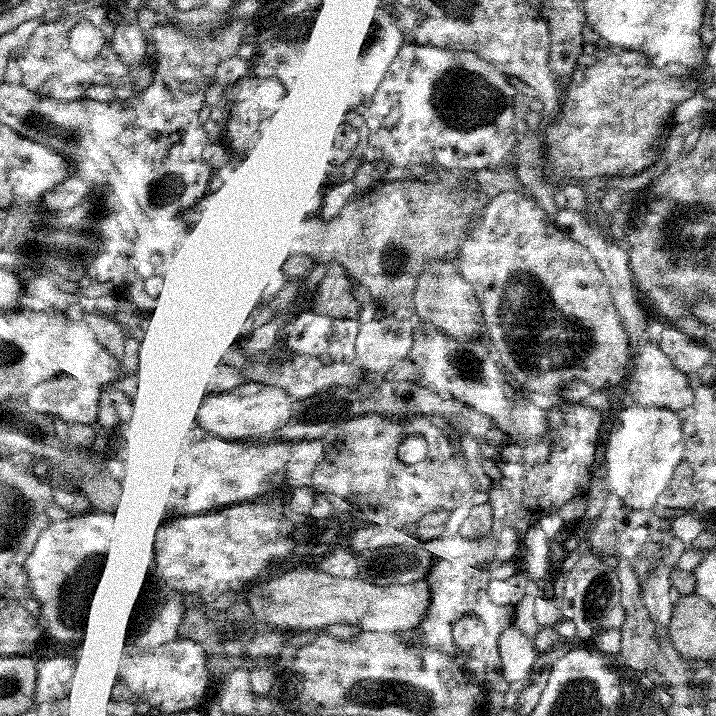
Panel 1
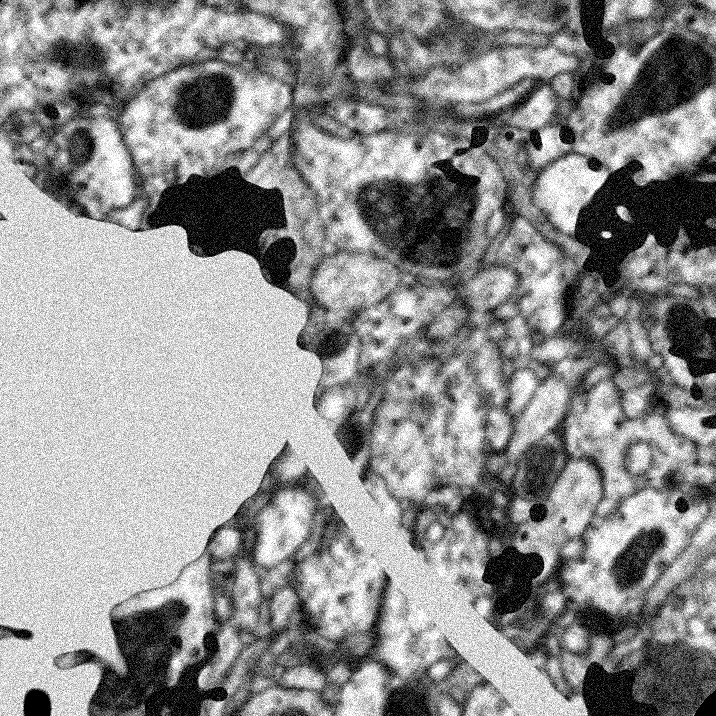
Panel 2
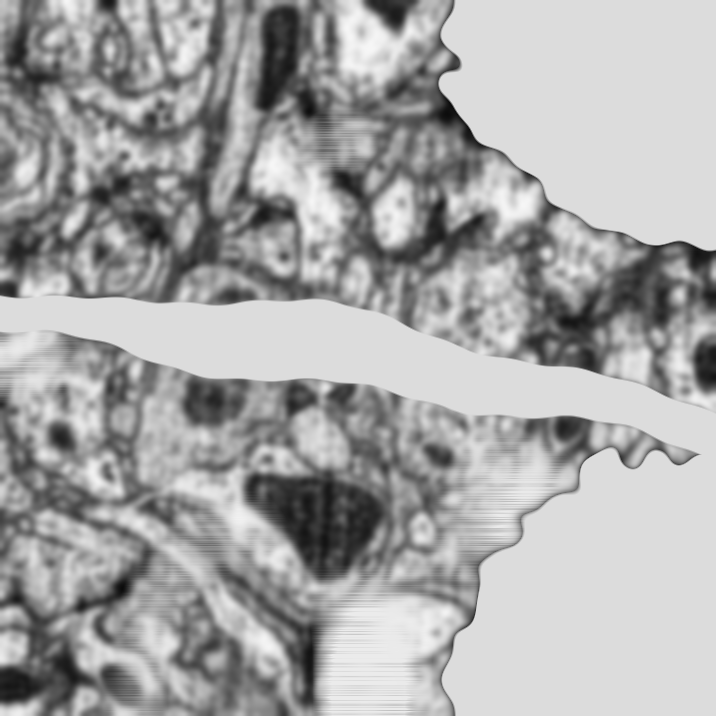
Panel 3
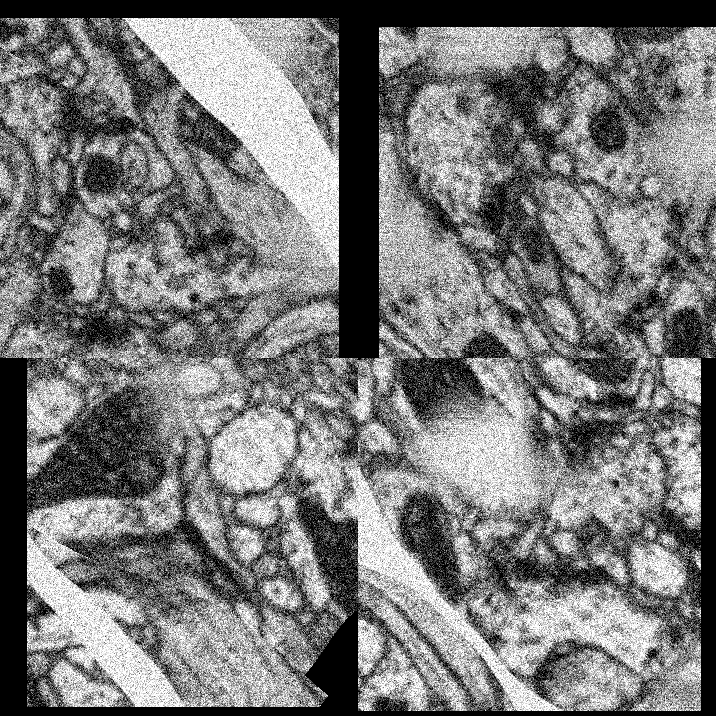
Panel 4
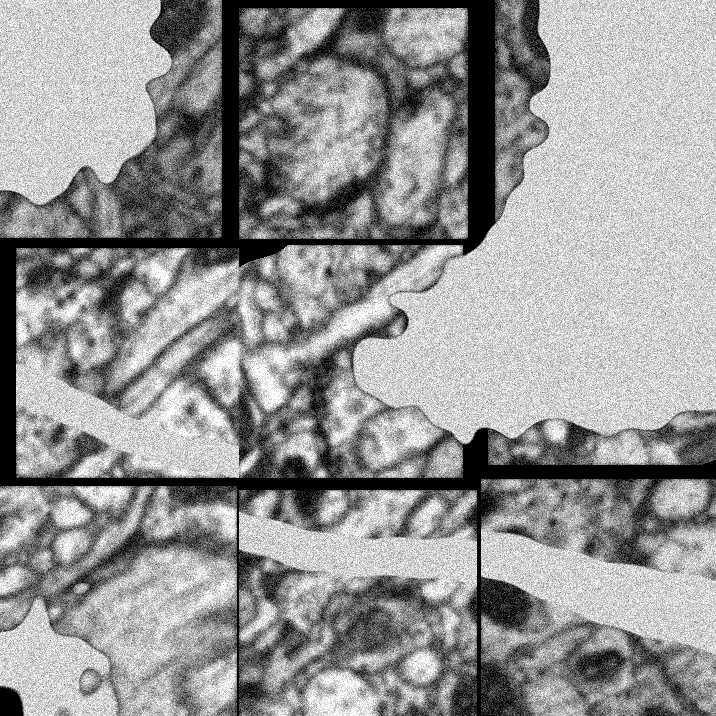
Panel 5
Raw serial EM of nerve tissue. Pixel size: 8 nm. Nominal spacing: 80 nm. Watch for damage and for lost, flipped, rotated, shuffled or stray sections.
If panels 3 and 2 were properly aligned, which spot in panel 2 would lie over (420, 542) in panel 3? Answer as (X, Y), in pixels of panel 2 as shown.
(519, 269)

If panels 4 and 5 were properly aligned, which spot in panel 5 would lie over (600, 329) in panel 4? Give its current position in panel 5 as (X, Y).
(396, 512)

